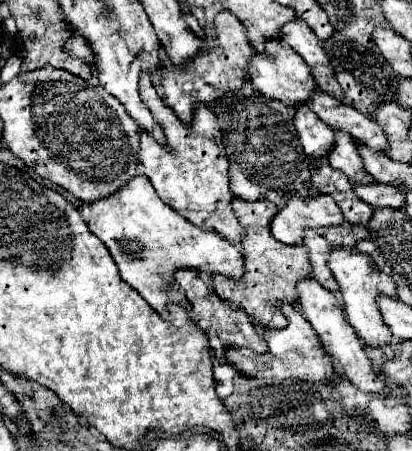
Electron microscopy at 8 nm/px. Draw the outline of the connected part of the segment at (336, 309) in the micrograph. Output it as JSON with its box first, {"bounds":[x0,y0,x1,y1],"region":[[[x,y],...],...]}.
{"bounds":[295,278,389,396],"region":[[[301,278],[301,280],[297,280],[297,302],[295,304],[297,304],[297,310],[307,318],[307,322],[317,332],[323,348],[341,366],[345,378],[351,384],[355,384],[363,392],[379,392],[379,394],[385,394],[385,396],[389,394],[385,382],[379,380],[377,374],[373,372],[371,362],[363,352],[363,344],[361,344],[359,336],[355,334],[353,326],[345,320],[345,314],[343,314],[343,308],[341,308],[341,300],[337,298],[337,292],[325,290],[315,278]]]}

